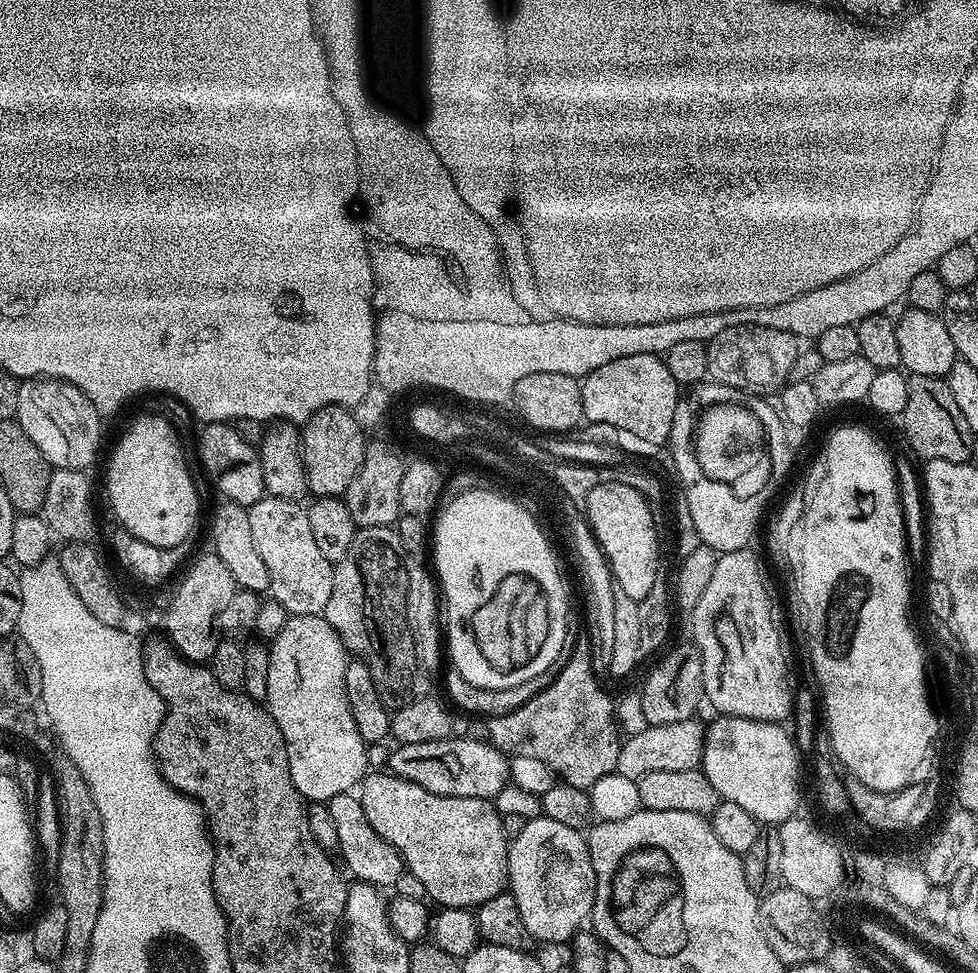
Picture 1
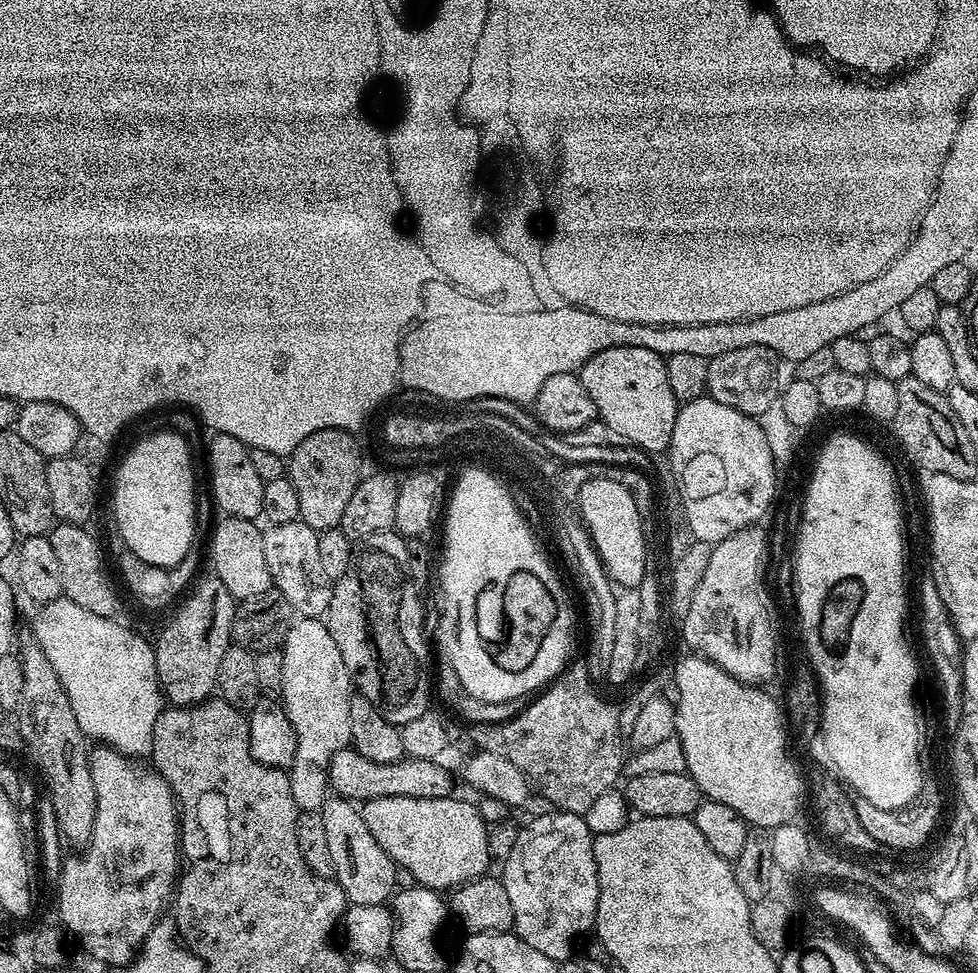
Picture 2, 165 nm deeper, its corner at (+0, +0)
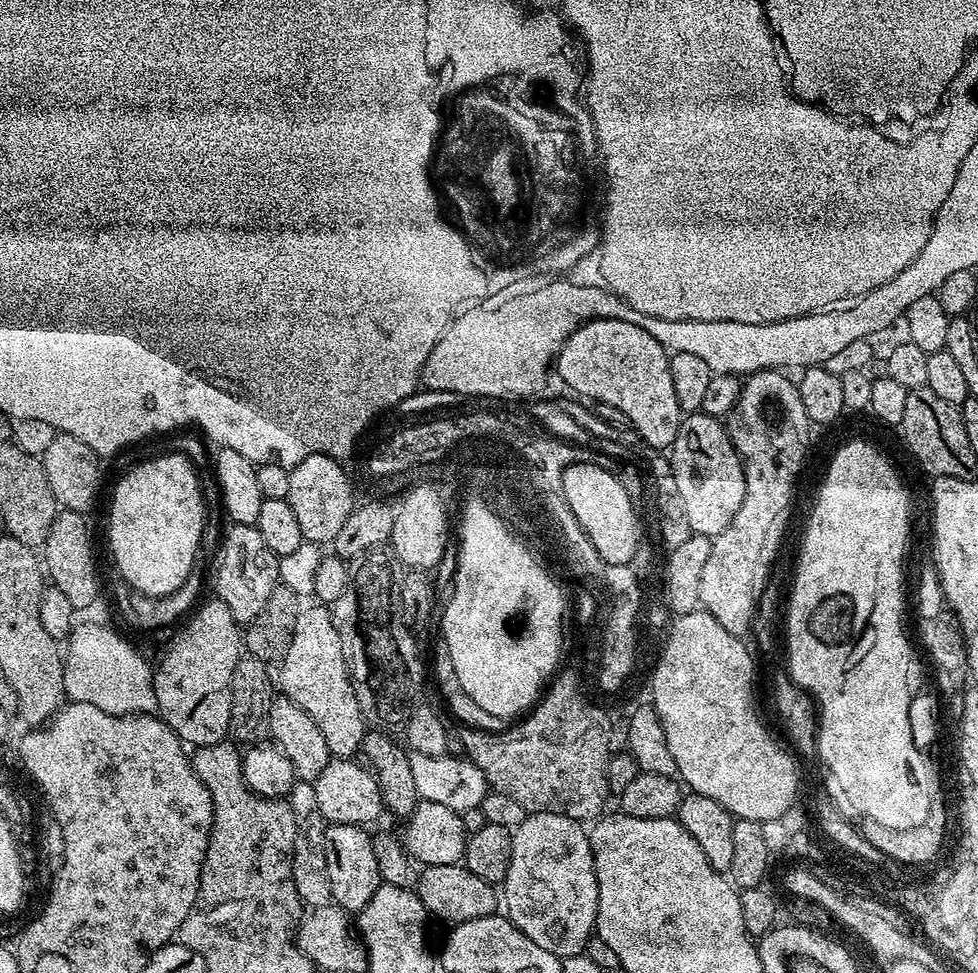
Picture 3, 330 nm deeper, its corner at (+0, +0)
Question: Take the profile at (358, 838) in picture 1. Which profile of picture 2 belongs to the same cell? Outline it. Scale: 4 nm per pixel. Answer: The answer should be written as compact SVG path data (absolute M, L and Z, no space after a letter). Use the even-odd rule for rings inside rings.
M332 794L318 811L326 829L326 843L330 845L330 862L334 862L332 876L342 886L349 904L388 904L397 891L396 863L370 834L360 808L353 801Z

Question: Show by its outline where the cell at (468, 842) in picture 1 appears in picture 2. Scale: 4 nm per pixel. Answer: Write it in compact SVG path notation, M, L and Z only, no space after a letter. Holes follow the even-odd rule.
M455 795L442 798L374 798L363 801L360 813L378 846L390 854L397 868L410 870L417 885L451 890L489 871L489 825L482 822L480 809Z

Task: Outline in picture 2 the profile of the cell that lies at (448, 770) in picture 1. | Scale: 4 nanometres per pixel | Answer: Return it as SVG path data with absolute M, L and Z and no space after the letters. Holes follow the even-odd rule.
M349 746L338 750L338 754L330 758L328 783L335 795L353 802L374 798L442 798L454 792L452 776L442 765L435 760L413 756L398 762L370 762L370 758L362 758L362 754Z

